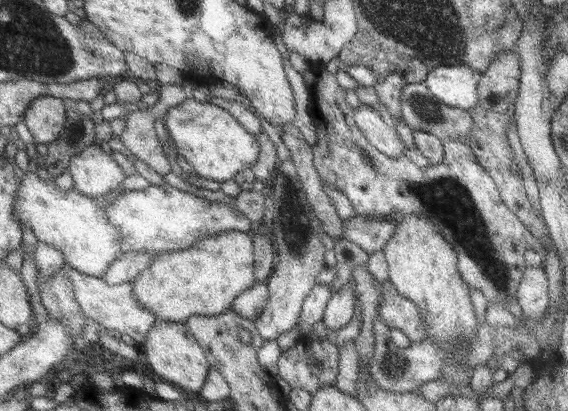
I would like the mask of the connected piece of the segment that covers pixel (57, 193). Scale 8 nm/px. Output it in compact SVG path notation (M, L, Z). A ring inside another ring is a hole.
M32 168L20 181L16 216L22 227L28 225L37 241L60 248L66 263L80 273L102 278L122 255L122 236L108 218L101 200L84 195L74 188L65 191L58 189L54 183L38 177Z

